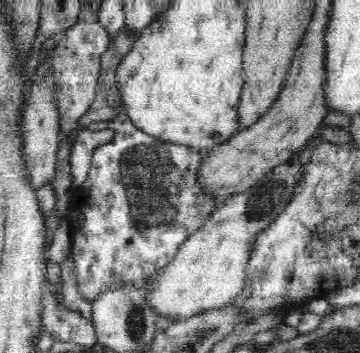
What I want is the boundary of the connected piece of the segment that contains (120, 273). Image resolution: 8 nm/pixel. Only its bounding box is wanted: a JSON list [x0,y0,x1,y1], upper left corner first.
[67,108,217,303]

